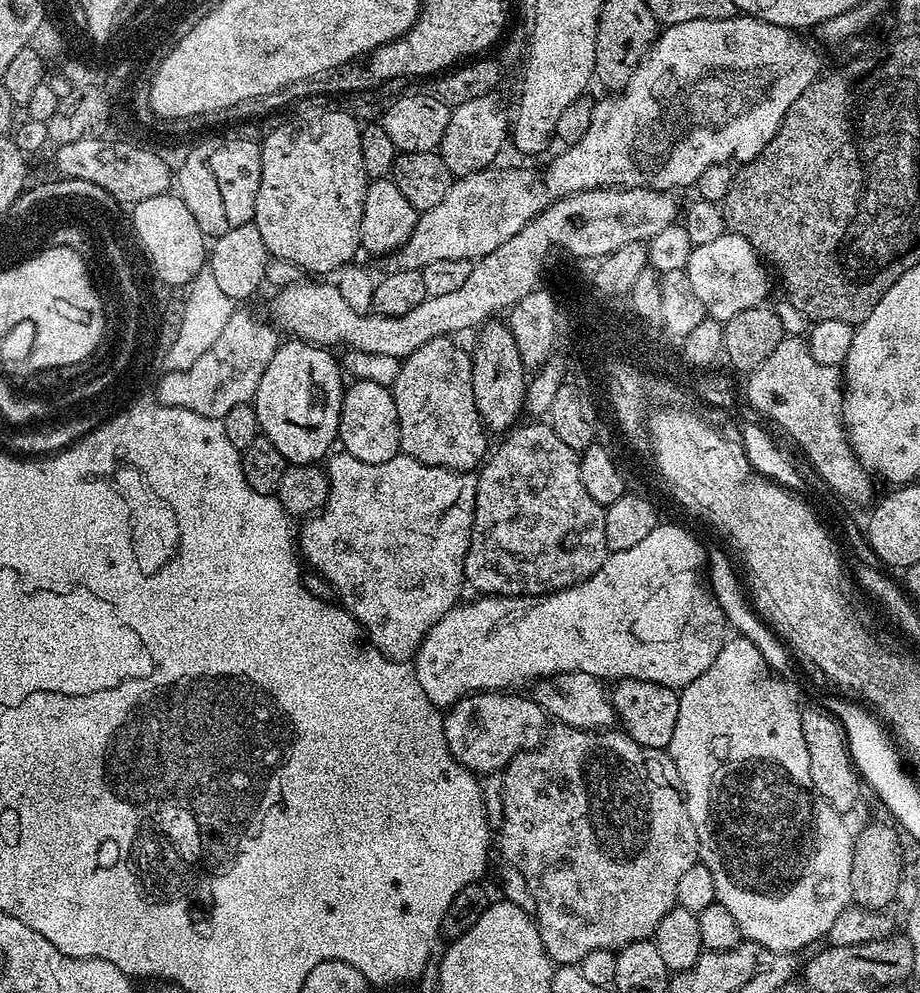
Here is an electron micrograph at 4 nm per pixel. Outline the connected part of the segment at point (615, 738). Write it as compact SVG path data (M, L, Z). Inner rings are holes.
M553 723L544 733L544 739L529 752L520 752L502 769L504 776L504 821L498 824L498 852L504 855L504 864L514 866L522 878L528 880L530 890L534 890L534 919L536 929L546 946L546 954L553 965L579 965L590 950L619 950L639 940L655 937L658 922L666 918L670 909L676 907L678 898L678 881L689 866L697 864L700 858L698 834L694 822L690 822L688 805L680 787L678 770L667 751L659 748L647 748L634 742L620 730L582 730L574 726Z

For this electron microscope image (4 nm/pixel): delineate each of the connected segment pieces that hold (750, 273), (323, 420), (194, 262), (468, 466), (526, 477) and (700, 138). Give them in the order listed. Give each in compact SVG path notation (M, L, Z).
M726 230L722 238L714 238L714 242L695 245L688 259L686 271L690 278L690 287L694 289L694 294L698 294L698 302L702 302L705 313L713 320L729 320L734 318L734 314L738 314L738 310L753 308L767 301L769 269L754 250L754 246L750 246L750 242L746 242L746 238L742 238L736 232Z
M295 338L289 341L289 344L288 341L281 343L274 358L270 358L270 366L266 366L266 374L262 374L262 382L258 382L254 401L256 417L263 436L278 448L279 453L285 457L289 465L316 464L323 461L337 443L346 380L340 377L340 368L336 365L335 358L328 353L331 351L327 347L306 344L303 340Z
M169 194L146 198L146 202L138 202L137 206L136 225L156 260L160 275L166 280L187 280L191 285L192 279L206 268L206 237L198 222L194 222L194 214L190 214L186 202L178 194Z
M439 336L430 342L426 342L426 346L422 346L418 350L414 350L414 354L404 357L400 369L398 370L398 378L391 384L392 397L394 398L394 406L398 410L398 426L400 427L400 451L403 455L414 458L418 462L422 462L426 466L438 466L439 468L449 468L455 472L471 472L481 467L482 461L489 455L488 448L489 433L486 431L484 423L480 420L478 414L478 406L474 402L474 378L472 377L472 357L466 351L463 352L458 345L455 344L452 336Z
M532 423L536 424L513 427L503 437L504 445L483 461L476 478L476 505L464 579L469 589L477 588L477 593L486 596L537 597L561 592L590 579L610 554L605 535L606 508L594 502L586 491L579 455L554 434L551 424Z
M737 14L725 20L695 20L694 22L678 22L667 25L657 35L652 47L649 48L644 61L636 68L631 69L630 75L623 81L624 92L617 91L615 94L608 94L605 100L596 100L590 114L590 126L586 134L577 144L565 147L561 156L556 156L545 168L500 168L493 166L483 168L481 172L475 172L469 176L459 177L449 186L448 193L438 206L419 213L416 217L416 225L410 234L410 238L391 257L393 269L405 268L406 270L421 270L422 261L432 259L435 255L463 255L467 260L476 260L488 254L488 250L498 250L502 242L510 242L514 234L518 234L530 223L535 216L550 207L562 196L569 196L575 192L585 192L591 188L653 188L655 192L672 192L676 188L691 189L696 183L698 174L706 170L706 166L715 164L728 164L731 156L736 162L747 162L753 160L756 155L767 146L768 136L774 135L782 118L786 118L786 110L794 106L794 98L801 88L812 79L812 73L816 72L816 57L812 52L807 52L805 47L807 39L797 34L791 28L774 26L770 22L762 22L753 16Z

